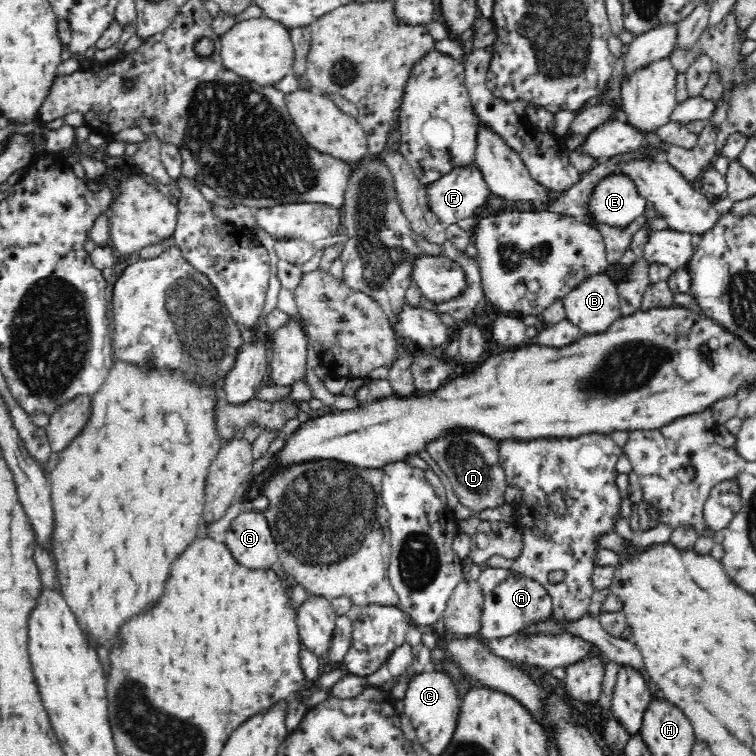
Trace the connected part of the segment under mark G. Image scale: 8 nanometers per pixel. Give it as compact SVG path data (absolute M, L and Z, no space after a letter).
M251 506L242 508L225 531L225 543L241 564L251 569L270 568L279 560L276 541L266 515Z

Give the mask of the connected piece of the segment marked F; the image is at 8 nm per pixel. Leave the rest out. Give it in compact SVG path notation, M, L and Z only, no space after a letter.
M474 163L464 166L456 165L448 174L430 184L430 187L426 187L426 189L428 189L432 210L446 225L470 218L478 207L486 204L491 192L480 167L476 167Z

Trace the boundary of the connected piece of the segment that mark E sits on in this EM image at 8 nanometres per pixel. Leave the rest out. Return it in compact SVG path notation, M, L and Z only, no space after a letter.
M612 173L605 176L593 188L588 204L592 216L601 224L616 228L630 226L639 216L644 215L650 202L640 196L634 183L623 173Z

